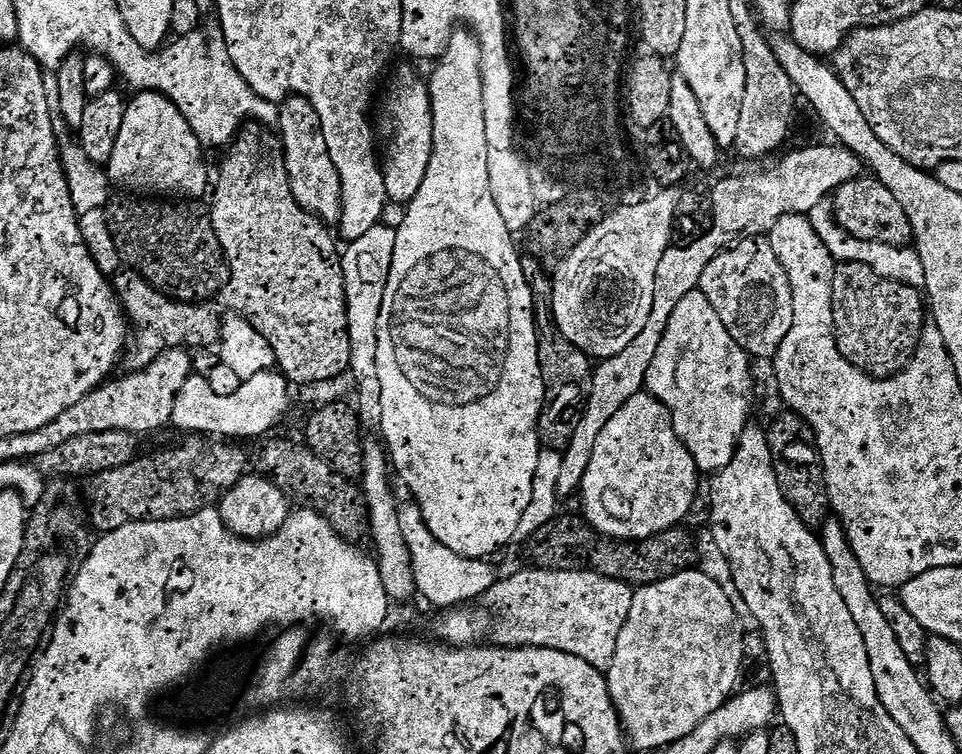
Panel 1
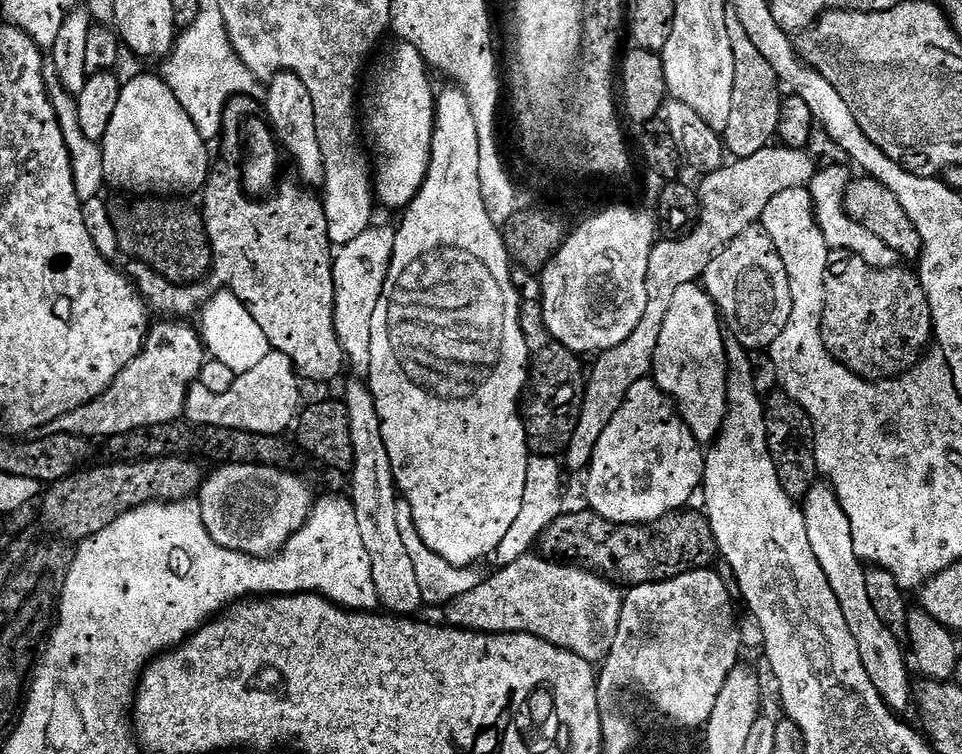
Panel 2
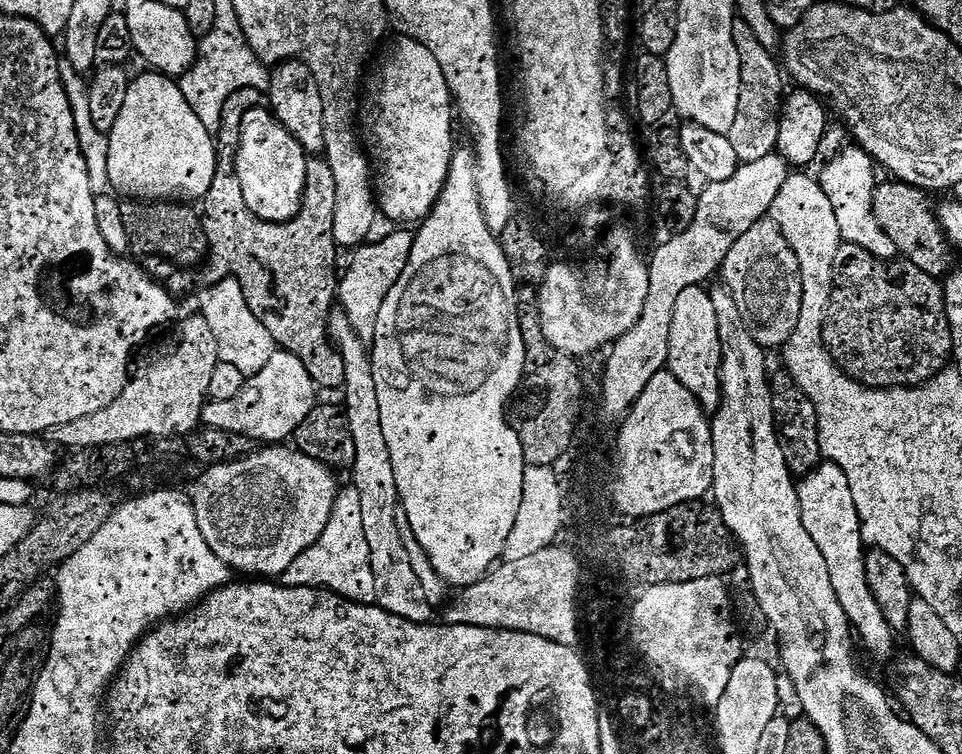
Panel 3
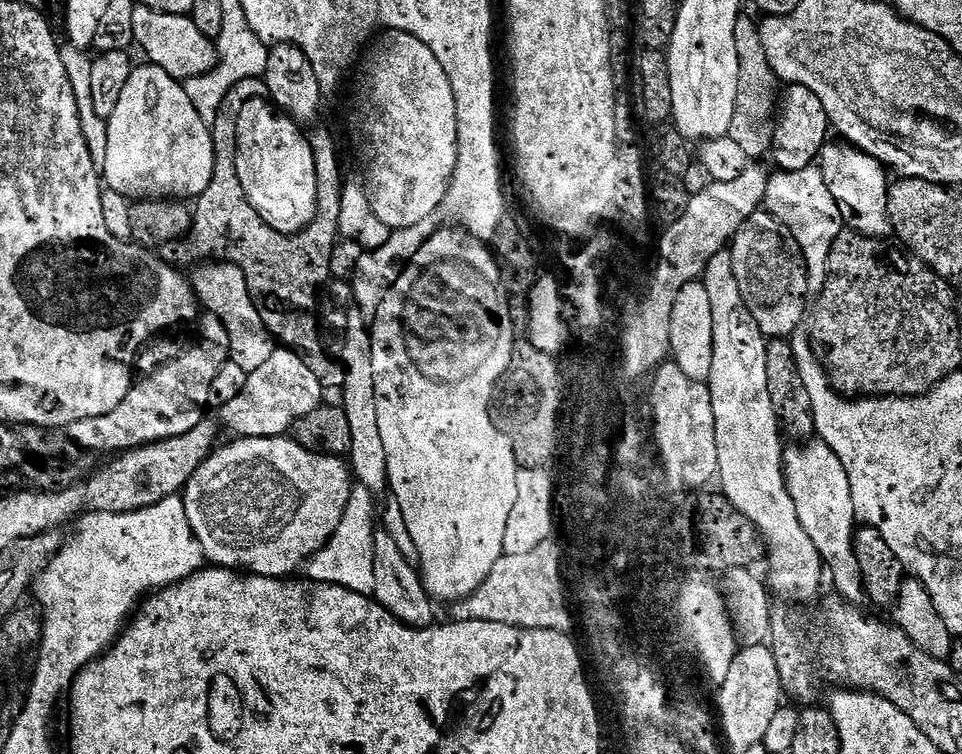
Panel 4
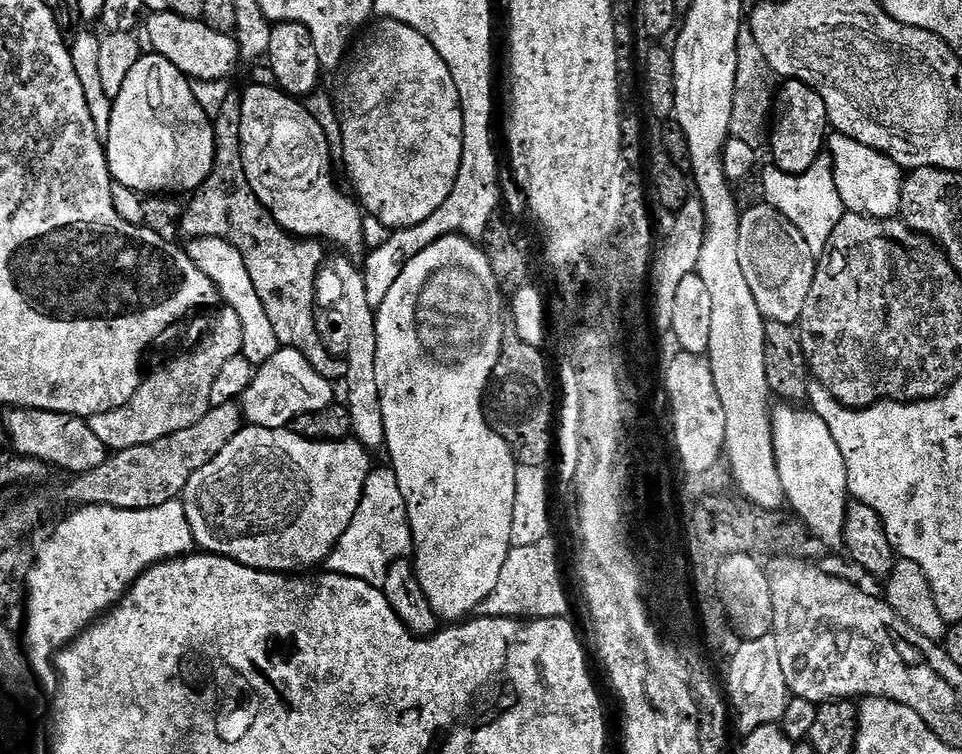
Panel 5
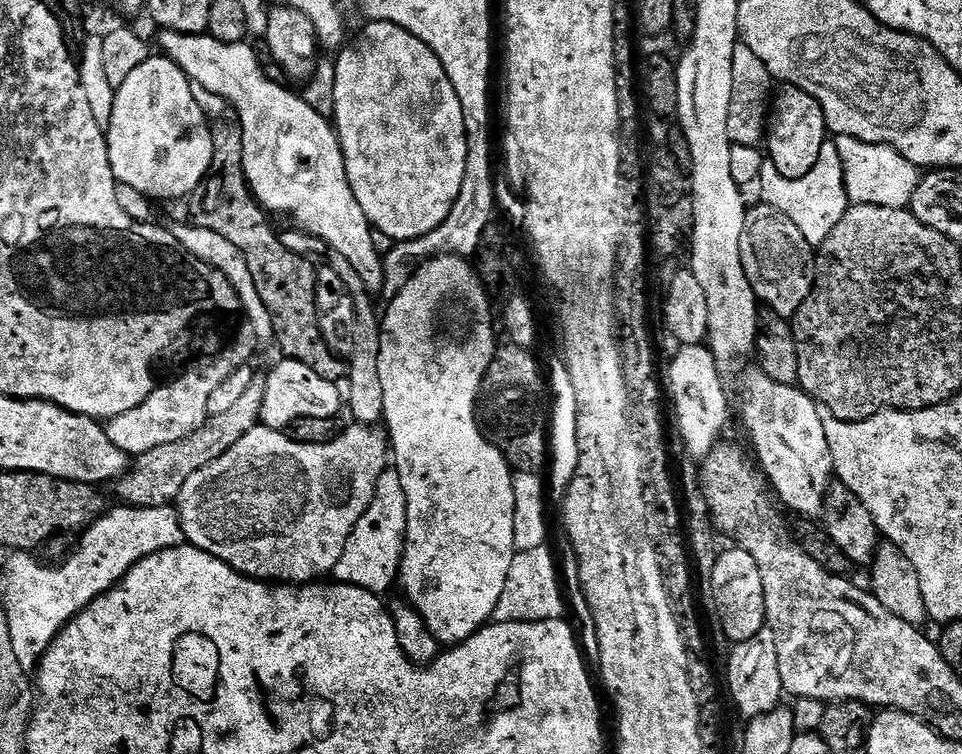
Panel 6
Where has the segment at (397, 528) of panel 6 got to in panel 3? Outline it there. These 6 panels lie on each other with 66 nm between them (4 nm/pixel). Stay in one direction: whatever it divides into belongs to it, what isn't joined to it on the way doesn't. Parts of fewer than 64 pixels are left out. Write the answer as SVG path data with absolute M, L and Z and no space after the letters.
M345 486L337 491L336 505L328 525L312 548L294 558L292 565L283 572L282 580L289 588L327 588L358 604L375 601L370 546L366 546L366 534L362 530L362 504L356 488Z

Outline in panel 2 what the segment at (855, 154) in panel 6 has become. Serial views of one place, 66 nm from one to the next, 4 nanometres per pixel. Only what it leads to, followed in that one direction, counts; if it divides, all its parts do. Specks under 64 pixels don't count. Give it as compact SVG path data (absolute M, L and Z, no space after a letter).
M828 166L819 169L808 185L816 221L825 236L829 249L861 257L875 268L895 267L900 260L897 252L886 246L877 236L870 234L860 223L849 218L844 210L844 198L850 183L850 175L842 166Z

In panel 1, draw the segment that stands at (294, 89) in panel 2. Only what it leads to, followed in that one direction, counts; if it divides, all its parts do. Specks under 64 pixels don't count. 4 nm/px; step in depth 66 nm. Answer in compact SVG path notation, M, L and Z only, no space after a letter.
M290 96L277 109L276 126L280 130L284 150L282 168L288 177L288 185L296 204L317 219L337 221L340 217L342 184L333 159L330 158L328 140L321 129L321 120L312 104L304 96Z

